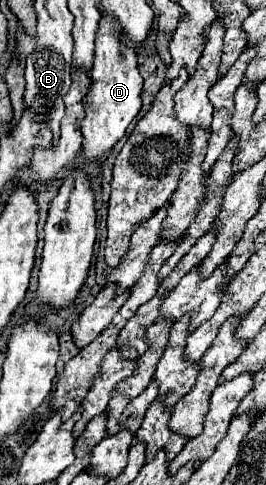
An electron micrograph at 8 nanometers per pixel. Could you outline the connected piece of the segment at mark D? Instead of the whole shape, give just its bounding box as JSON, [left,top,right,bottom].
[83,19,143,167]

